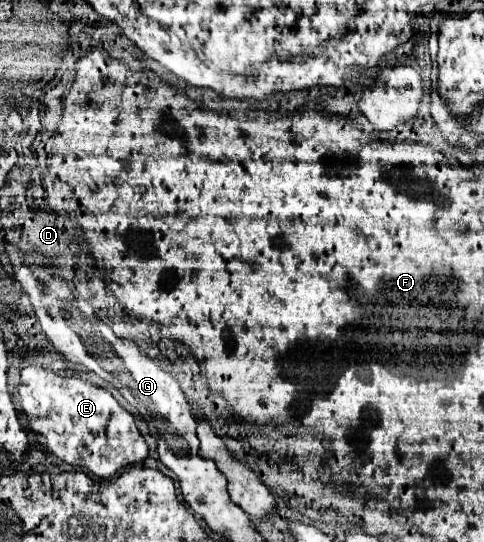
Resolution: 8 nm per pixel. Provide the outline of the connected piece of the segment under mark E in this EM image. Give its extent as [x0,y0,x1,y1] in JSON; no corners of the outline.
[19,366,147,478]

